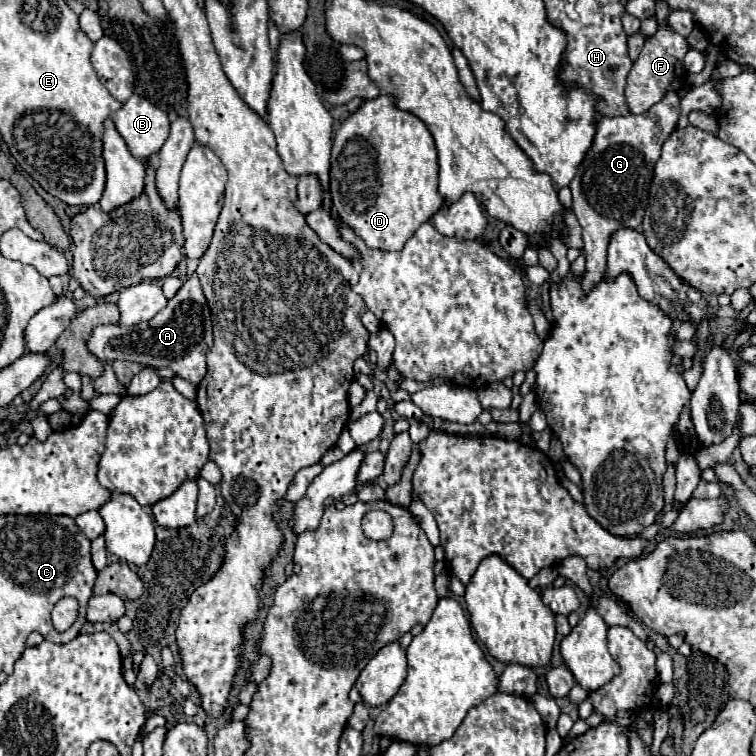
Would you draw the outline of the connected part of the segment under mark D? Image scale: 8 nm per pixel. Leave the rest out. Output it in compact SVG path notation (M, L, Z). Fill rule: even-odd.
M391 95L365 101L343 121L333 139L329 177L333 209L371 249L401 251L419 225L429 221L443 207L443 197L437 191L437 149L433 137L423 123L415 123L415 115L395 109L395 99Z

